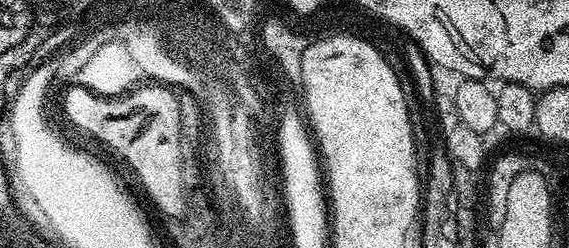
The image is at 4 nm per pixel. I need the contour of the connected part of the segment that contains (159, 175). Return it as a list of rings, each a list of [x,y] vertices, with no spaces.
[[[72,84],[62,98],[62,110],[76,129],[91,134],[96,141],[103,142],[112,153],[119,154],[130,165],[131,172],[138,177],[139,184],[146,189],[147,196],[154,201],[160,213],[167,214],[170,220],[181,219],[186,197],[182,196],[181,168],[177,155],[178,147],[184,143],[184,129],[181,126],[178,95],[173,89],[162,84],[142,84],[121,96],[102,97],[88,87]]]

